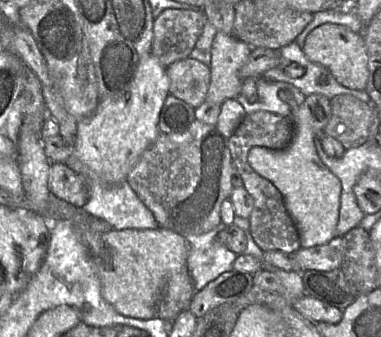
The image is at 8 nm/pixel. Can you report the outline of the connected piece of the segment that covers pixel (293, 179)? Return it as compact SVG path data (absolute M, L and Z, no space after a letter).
M322 94L306 96L305 101L292 109L293 137L283 149L252 147L248 153L250 166L269 180L282 194L285 206L300 235L302 248L324 245L337 236L341 182L322 162L314 139L331 116L331 101Z

